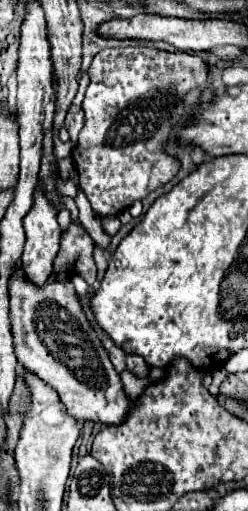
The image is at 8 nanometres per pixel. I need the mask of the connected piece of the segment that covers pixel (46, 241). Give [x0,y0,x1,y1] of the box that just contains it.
[22,184,62,284]

